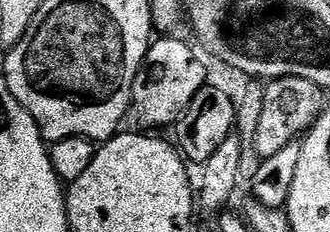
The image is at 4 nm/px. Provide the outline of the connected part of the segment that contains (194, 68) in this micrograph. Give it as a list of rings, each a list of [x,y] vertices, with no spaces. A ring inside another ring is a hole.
[[[159,38],[148,46],[145,61],[133,81],[131,94],[133,115],[136,115],[147,129],[167,127],[170,123],[171,126],[178,124],[185,109],[189,109],[189,101],[193,101],[193,97],[197,97],[199,90],[209,83],[207,67],[199,60],[198,50],[195,52],[183,39]]]

